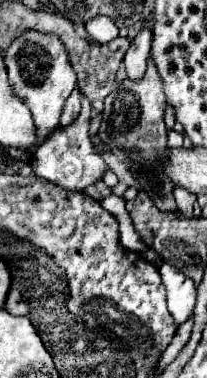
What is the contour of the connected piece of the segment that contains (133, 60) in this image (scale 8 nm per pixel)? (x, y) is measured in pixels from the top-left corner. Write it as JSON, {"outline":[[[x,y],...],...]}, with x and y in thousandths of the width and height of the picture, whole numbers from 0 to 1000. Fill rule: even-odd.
{"outline":[[[676,79],[676,90],[638,106],[609,148],[599,148],[599,175],[609,196],[628,212],[676,212],[705,190],[705,164],[715,164],[715,138],[725,138],[725,79]]]}

